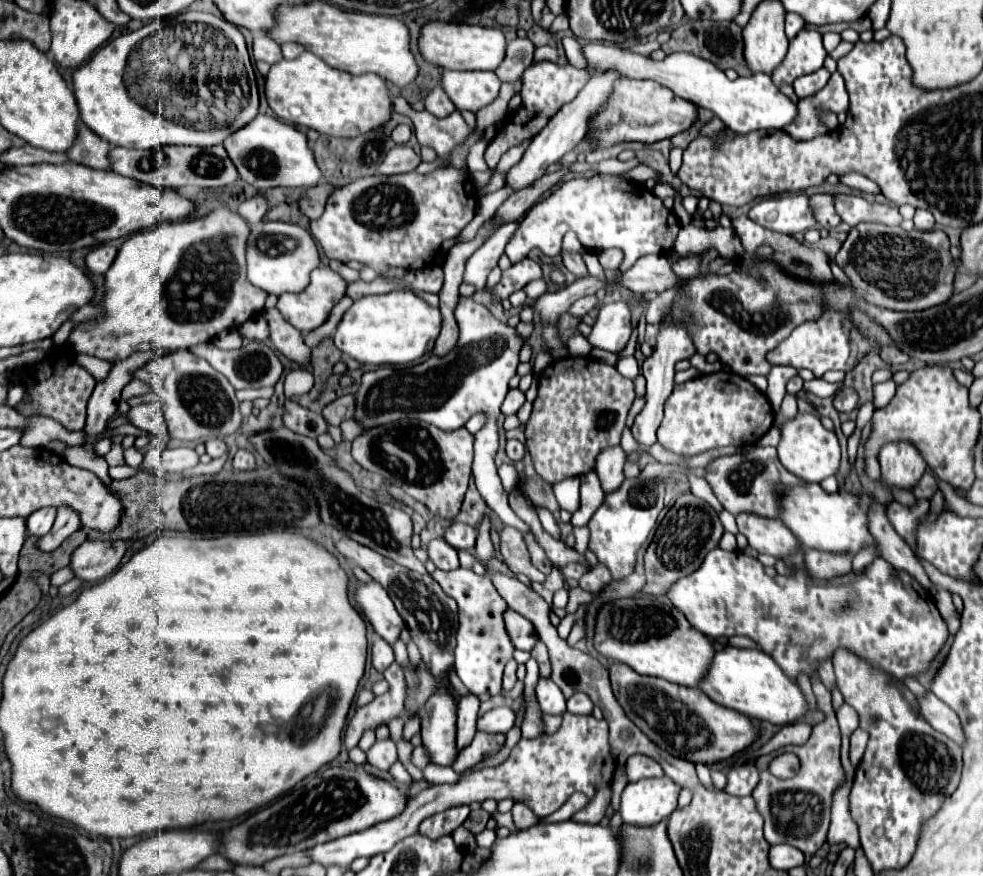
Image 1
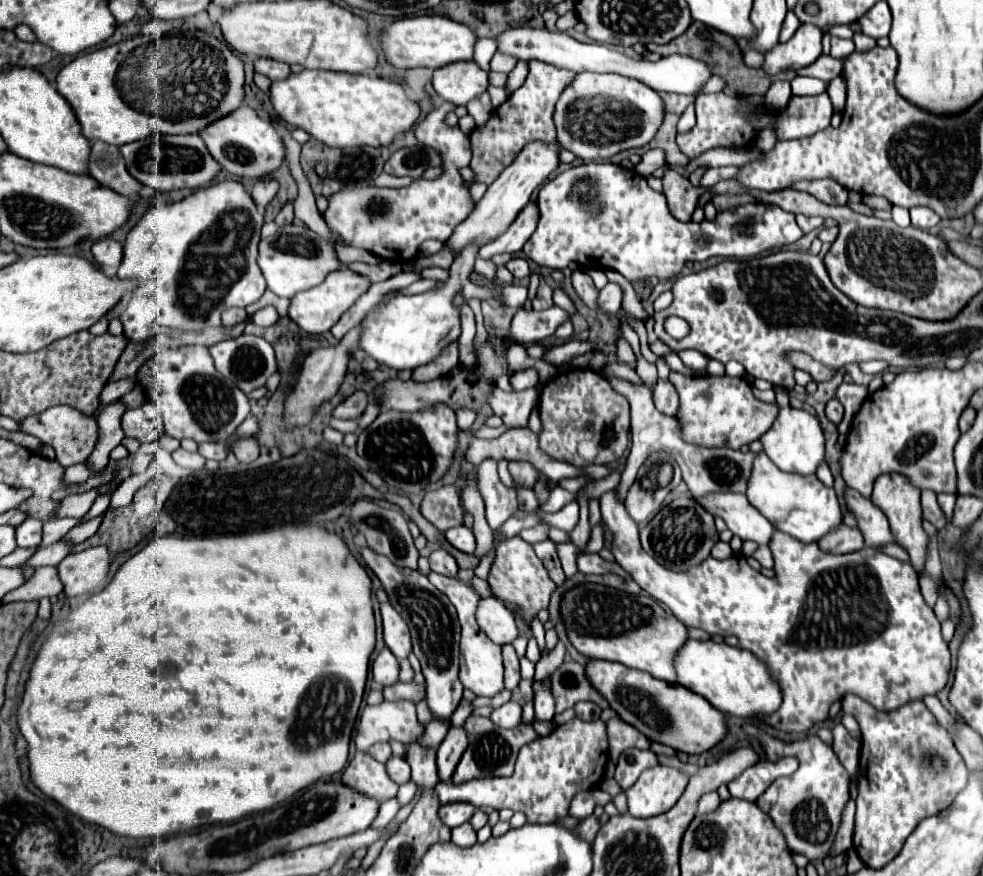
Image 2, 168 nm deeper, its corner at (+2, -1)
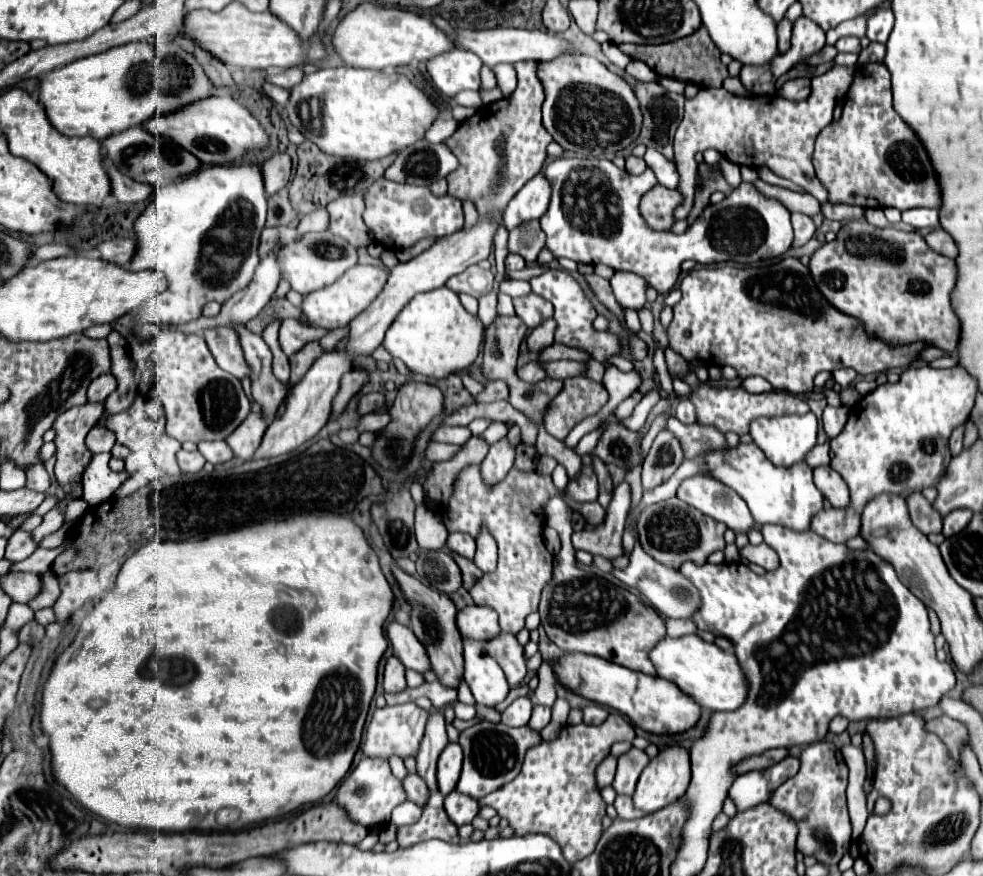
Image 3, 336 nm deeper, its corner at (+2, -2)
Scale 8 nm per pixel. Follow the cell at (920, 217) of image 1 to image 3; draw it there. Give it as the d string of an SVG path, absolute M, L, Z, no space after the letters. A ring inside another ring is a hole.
M908 209L902 213L902 221L914 229L938 227L938 209Z

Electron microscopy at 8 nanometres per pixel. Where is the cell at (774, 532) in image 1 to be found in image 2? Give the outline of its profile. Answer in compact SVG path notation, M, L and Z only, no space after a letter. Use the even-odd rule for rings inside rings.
M710 494L704 498L698 498L698 502L714 516L722 516L726 526L732 530L732 534L740 536L742 540L752 540L758 546L768 546L772 540L772 534L776 532L774 526L754 508L750 506L748 498L744 494Z

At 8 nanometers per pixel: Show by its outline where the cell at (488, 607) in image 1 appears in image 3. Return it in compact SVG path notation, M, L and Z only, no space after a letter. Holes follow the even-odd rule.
M464 641L464 681L476 703L488 707L502 703L510 691L504 671L492 657L488 657L480 641Z

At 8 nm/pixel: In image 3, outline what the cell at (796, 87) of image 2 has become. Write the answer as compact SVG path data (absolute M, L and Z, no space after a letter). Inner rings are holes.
M792 79L792 81L786 81L780 89L778 89L778 95L786 97L786 99L792 99L792 101L802 101L810 95L810 81L808 79Z

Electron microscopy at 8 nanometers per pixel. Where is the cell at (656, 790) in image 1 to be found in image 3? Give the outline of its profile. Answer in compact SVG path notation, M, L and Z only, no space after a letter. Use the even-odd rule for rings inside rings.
M680 745L664 747L644 767L644 771L638 779L638 785L636 785L636 793L632 795L634 807L642 809L644 813L654 813L670 803L674 803L676 799L680 799L686 793L688 783L690 783L690 753L688 753L688 749L684 749Z

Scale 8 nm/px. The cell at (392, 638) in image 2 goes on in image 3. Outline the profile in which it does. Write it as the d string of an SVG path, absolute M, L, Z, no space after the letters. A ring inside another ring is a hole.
M396 621L388 623L388 639L394 647L394 655L404 663L406 669L414 669L418 673L426 673L432 669L430 659L426 659L426 647L418 643L410 627L404 627Z

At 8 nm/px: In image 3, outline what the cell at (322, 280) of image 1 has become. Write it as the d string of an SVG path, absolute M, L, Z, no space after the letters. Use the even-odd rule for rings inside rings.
M356 265L350 271L346 271L336 283L314 291L310 295L304 297L302 303L302 313L308 315L308 319L322 327L322 329L336 329L336 327L344 327L348 325L356 315L360 315L382 291L382 287L386 285L388 279L388 271L382 267L374 267L374 265Z

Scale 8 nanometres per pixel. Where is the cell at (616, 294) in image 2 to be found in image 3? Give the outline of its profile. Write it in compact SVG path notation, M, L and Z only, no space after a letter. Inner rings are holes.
M616 271L614 277L610 279L616 301L622 303L624 307L630 309L638 309L646 305L646 289L648 283L646 279L634 275L634 273L624 273L624 271Z

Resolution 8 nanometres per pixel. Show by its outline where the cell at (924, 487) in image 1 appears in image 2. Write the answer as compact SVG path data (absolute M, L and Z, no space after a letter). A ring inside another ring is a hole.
M930 490L922 492L922 512L924 512L924 518L930 520L938 530L946 526L946 518L936 502L936 492L930 492Z

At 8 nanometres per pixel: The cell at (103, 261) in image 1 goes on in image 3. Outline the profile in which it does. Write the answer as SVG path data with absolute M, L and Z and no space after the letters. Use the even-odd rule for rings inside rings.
M110 239L110 241L100 243L96 249L104 261L126 267L136 253L136 241L132 241L132 239Z

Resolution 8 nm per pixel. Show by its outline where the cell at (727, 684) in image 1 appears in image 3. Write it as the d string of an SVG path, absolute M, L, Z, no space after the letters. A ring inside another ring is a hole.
M698 635L662 639L662 643L650 651L650 661L654 663L658 677L676 683L680 691L692 695L702 709L734 711L746 701L746 677L736 661L736 655L724 653L714 643L702 641Z

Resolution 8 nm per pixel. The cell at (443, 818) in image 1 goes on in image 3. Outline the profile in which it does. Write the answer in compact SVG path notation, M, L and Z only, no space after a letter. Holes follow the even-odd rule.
M452 791L444 799L444 809L446 809L448 817L452 819L452 823L458 825L458 827L462 827L462 825L470 823L478 815L480 805L478 805L476 799L466 797L466 795L458 793L458 791Z

